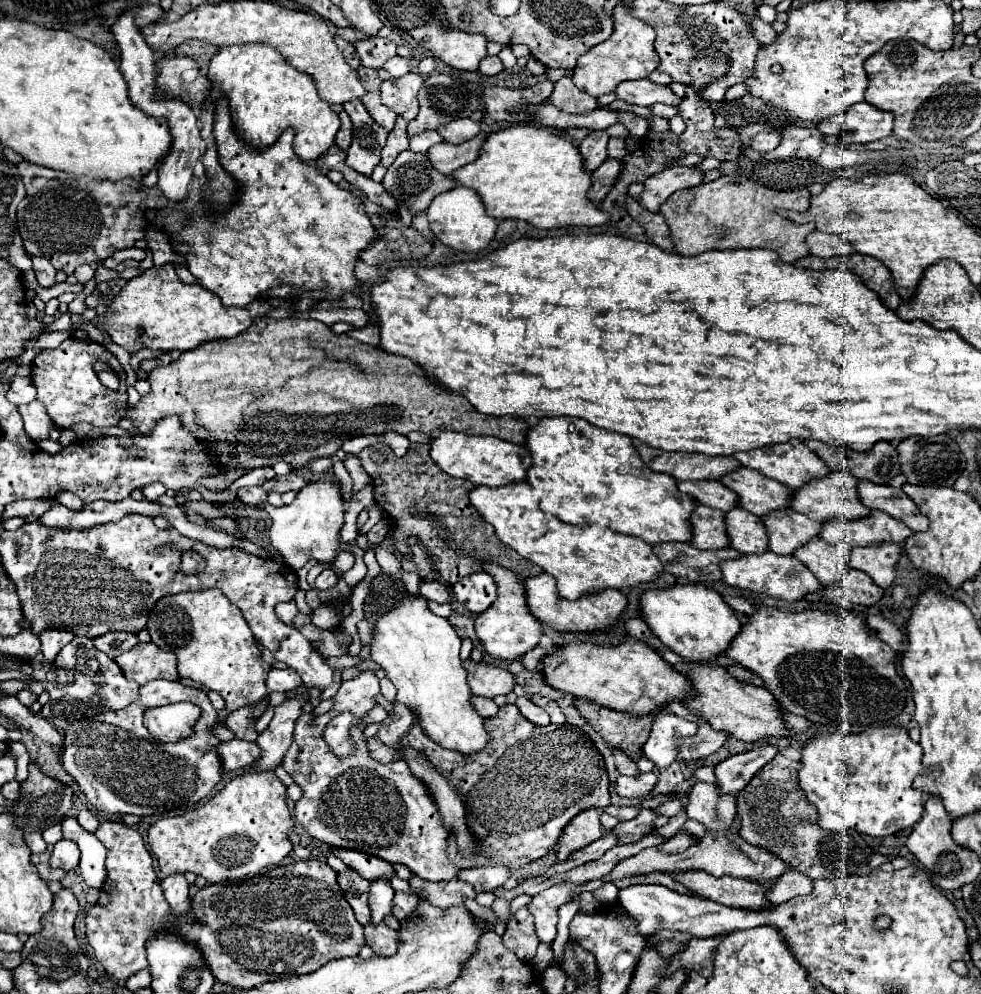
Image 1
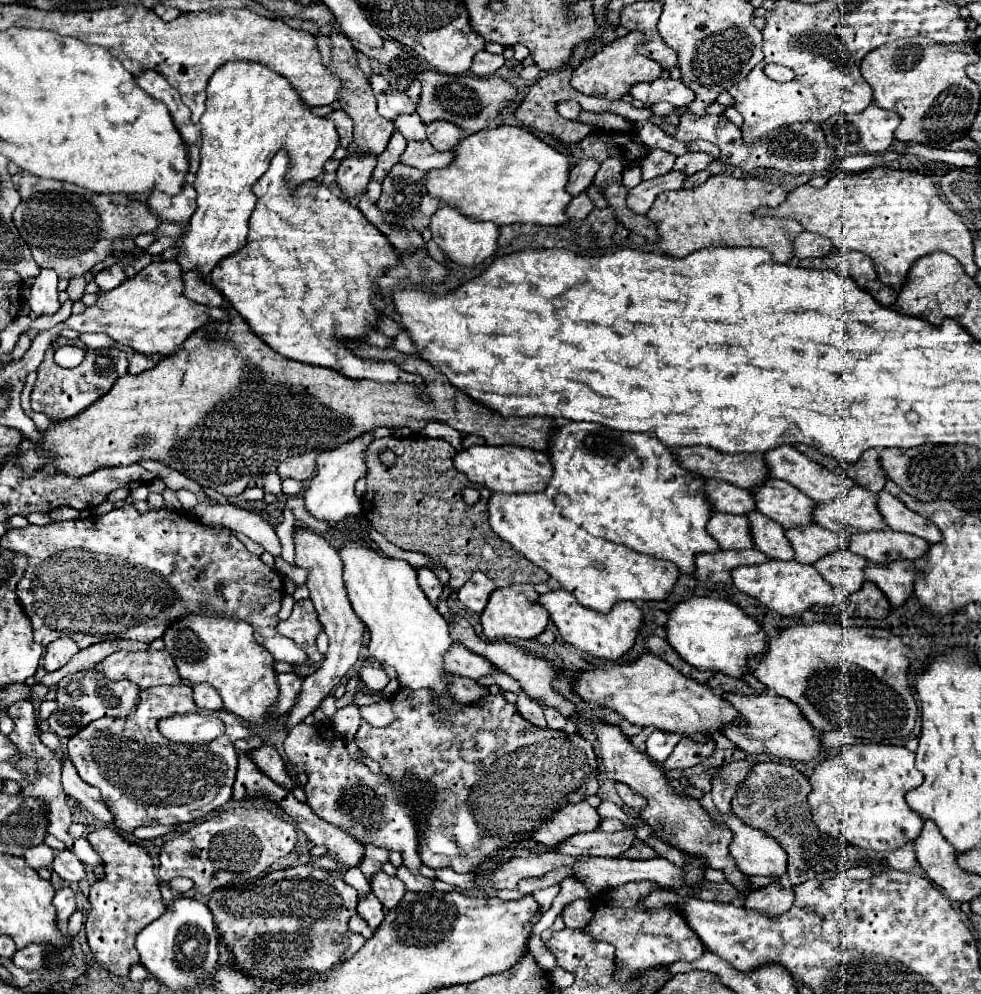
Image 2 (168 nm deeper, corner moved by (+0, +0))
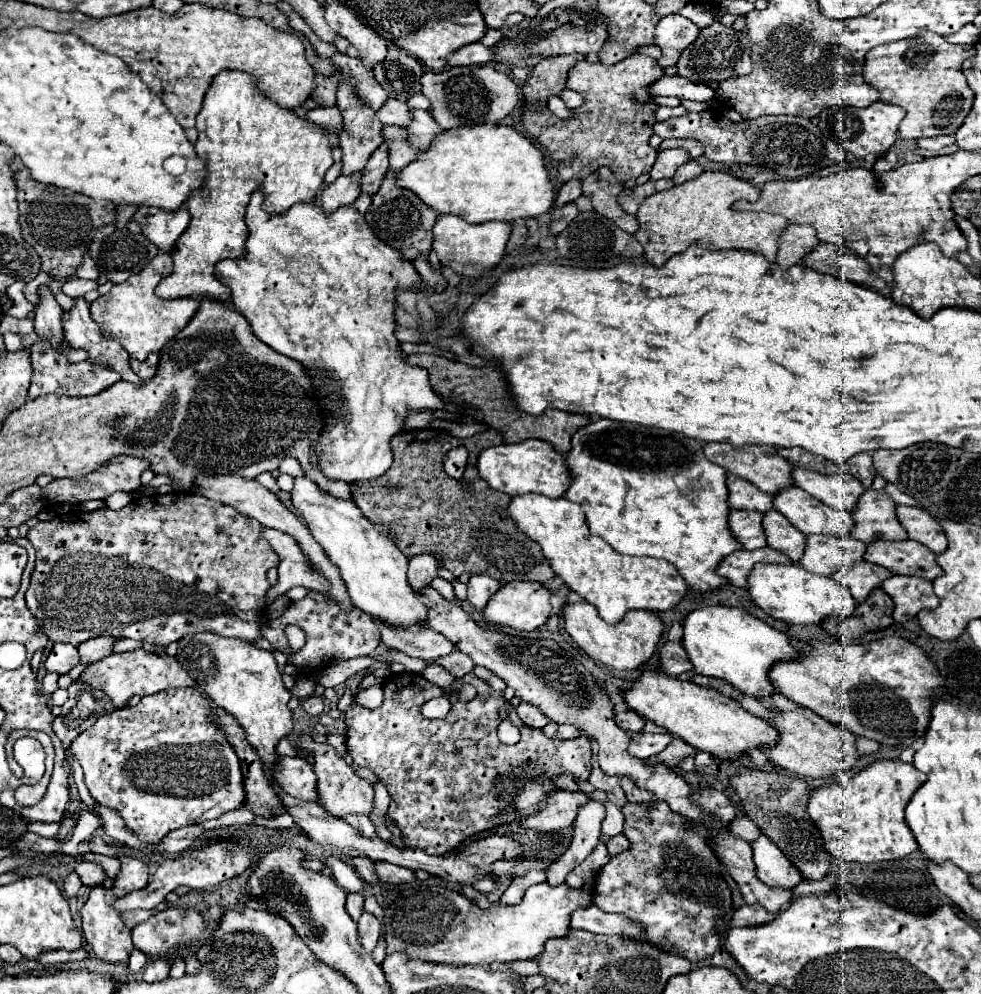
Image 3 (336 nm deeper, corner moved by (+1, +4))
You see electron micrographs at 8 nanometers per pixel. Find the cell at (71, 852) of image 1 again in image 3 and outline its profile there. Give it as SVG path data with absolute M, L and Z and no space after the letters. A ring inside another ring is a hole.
M79 861L75 871L79 873L83 885L87 885L87 887L97 887L97 885L103 885L103 881L105 881L105 871L101 865L95 865L89 861Z

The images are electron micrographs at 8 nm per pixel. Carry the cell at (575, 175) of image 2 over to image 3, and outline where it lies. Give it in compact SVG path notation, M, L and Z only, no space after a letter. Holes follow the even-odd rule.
M571 179L569 183L561 185L557 197L555 197L555 205L563 207L567 203L573 203L577 197L581 197L581 181L579 179Z

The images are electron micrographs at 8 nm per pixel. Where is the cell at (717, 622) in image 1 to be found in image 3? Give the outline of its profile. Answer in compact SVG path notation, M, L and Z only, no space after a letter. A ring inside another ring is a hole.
M701 607L689 613L683 621L683 647L699 675L717 677L731 683L745 695L763 699L775 695L775 687L769 681L769 669L777 661L793 661L799 651L793 649L789 637L761 619L735 607Z

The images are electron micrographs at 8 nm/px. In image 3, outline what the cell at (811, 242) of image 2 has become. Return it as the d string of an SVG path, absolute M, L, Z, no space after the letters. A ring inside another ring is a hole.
M787 225L783 235L779 237L779 251L775 263L785 271L797 265L803 255L807 255L817 243L819 239L811 225Z

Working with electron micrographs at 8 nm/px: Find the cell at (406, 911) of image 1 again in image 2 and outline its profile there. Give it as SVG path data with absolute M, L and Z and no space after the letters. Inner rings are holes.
M384 871L376 873L376 877L372 879L370 885L372 885L372 893L380 899L380 903L386 909L394 909L406 893L406 885L398 877L390 877Z

